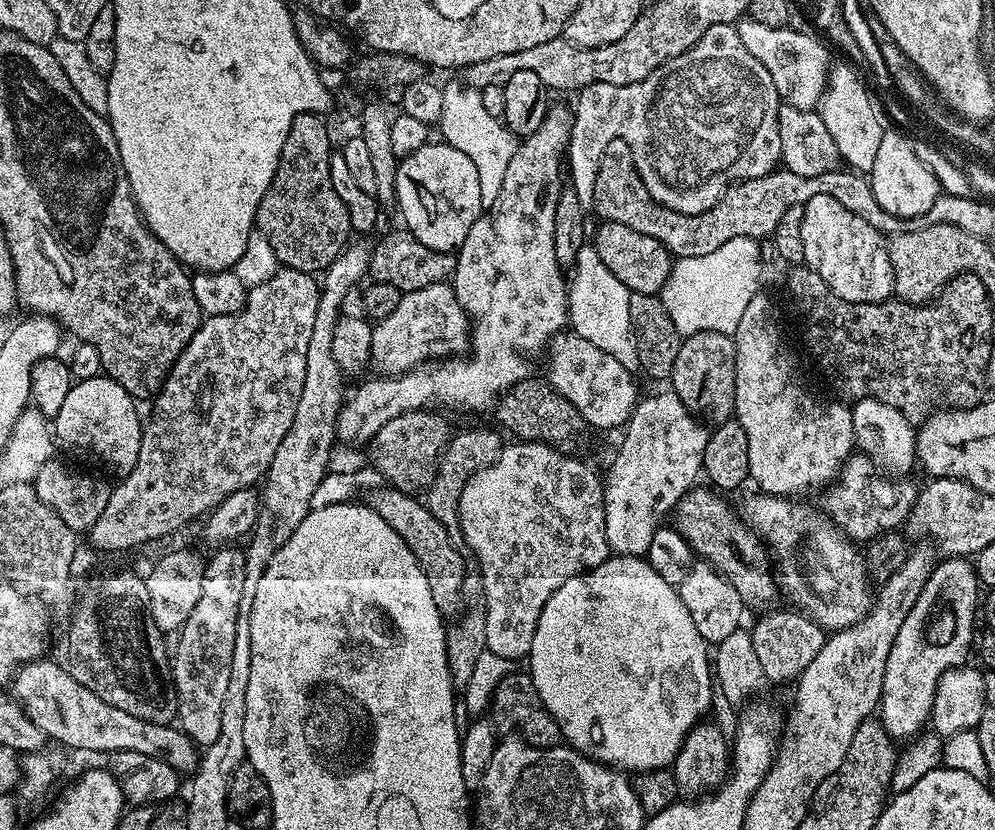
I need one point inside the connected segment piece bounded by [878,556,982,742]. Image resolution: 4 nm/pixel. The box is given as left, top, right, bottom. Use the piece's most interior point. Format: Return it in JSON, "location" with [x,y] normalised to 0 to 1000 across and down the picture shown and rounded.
{"location":[940,766]}

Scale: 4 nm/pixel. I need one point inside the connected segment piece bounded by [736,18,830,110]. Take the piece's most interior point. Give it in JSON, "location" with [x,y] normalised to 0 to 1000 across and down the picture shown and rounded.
{"location":[803,78]}

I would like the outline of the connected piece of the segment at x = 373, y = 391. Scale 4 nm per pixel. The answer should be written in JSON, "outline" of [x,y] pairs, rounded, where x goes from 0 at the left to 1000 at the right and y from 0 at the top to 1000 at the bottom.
{"outline":[[[556,124],[552,129],[545,152],[541,152],[541,157],[537,157],[537,161],[528,164],[522,170],[517,190],[513,190],[513,200],[509,202],[509,214],[505,214],[505,229],[498,231],[498,242],[489,252],[488,258],[482,259],[476,267],[476,272],[472,272],[472,282],[468,282],[468,292],[464,292],[464,296],[457,305],[456,346],[458,358],[472,387],[472,423],[469,425],[468,431],[447,431],[437,436],[427,436],[421,439],[413,448],[405,448],[402,453],[378,451],[375,452],[375,458],[364,459],[355,472],[353,469],[352,476],[347,481],[346,488],[342,490],[342,498],[338,505],[338,528],[343,536],[345,534],[369,536],[380,523],[380,518],[384,518],[384,513],[388,513],[388,508],[393,508],[394,505],[400,504],[400,499],[420,496],[433,493],[435,489],[442,489],[438,487],[459,487],[460,490],[471,492],[474,496],[486,496],[491,490],[491,495],[502,483],[503,478],[507,476],[509,470],[513,470],[521,460],[532,457],[531,434],[527,429],[533,428],[534,424],[546,425],[551,416],[554,414],[555,408],[568,399],[571,390],[571,345],[568,324],[563,322],[561,311],[557,306],[557,255],[561,253],[561,239],[565,230],[563,207],[565,212],[569,202],[569,184],[571,181],[571,167],[575,160],[576,139],[577,135],[574,129],[566,130],[565,127]]]}

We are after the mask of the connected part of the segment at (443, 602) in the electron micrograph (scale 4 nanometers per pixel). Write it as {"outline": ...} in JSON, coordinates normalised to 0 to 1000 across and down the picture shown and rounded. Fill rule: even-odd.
{"outline":[[[387,586],[369,594],[368,606],[371,612],[377,614],[380,624],[384,624],[384,629],[388,629],[388,634],[392,634],[392,639],[396,639],[396,643],[400,643],[400,648],[404,648],[404,653],[408,653],[408,658],[412,658],[416,672],[420,672],[420,682],[424,682],[424,692],[428,692],[428,701],[432,701],[432,716],[436,716],[436,730],[440,730],[443,742],[447,745],[461,742],[466,731],[464,708],[468,670],[465,664],[462,666],[458,661],[458,655],[454,652],[457,651],[455,642],[450,641],[448,634],[444,634],[444,629],[440,629],[440,624],[436,624],[436,619],[432,619],[430,608],[425,601],[401,593],[396,587]]]}

